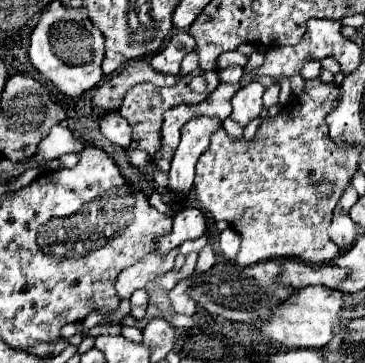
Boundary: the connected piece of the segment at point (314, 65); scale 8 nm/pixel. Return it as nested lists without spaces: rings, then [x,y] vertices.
[[[310,61],[304,65],[300,71],[300,75],[304,80],[313,80],[318,77],[321,70],[321,64],[319,61]]]

